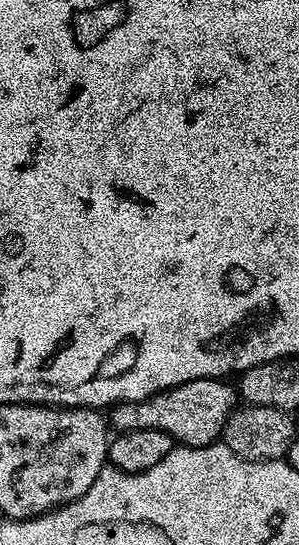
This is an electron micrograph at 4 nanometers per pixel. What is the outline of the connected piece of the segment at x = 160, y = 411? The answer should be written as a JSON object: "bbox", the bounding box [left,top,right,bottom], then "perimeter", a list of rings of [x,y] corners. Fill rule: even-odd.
{"bbox":[109,377,237,447],"perimeter":[[[217,377],[193,379],[172,389],[154,393],[149,399],[120,401],[109,413],[109,421],[119,433],[142,429],[165,431],[178,444],[189,447],[214,445],[222,438],[229,415],[237,408],[237,389],[234,384]]]}

